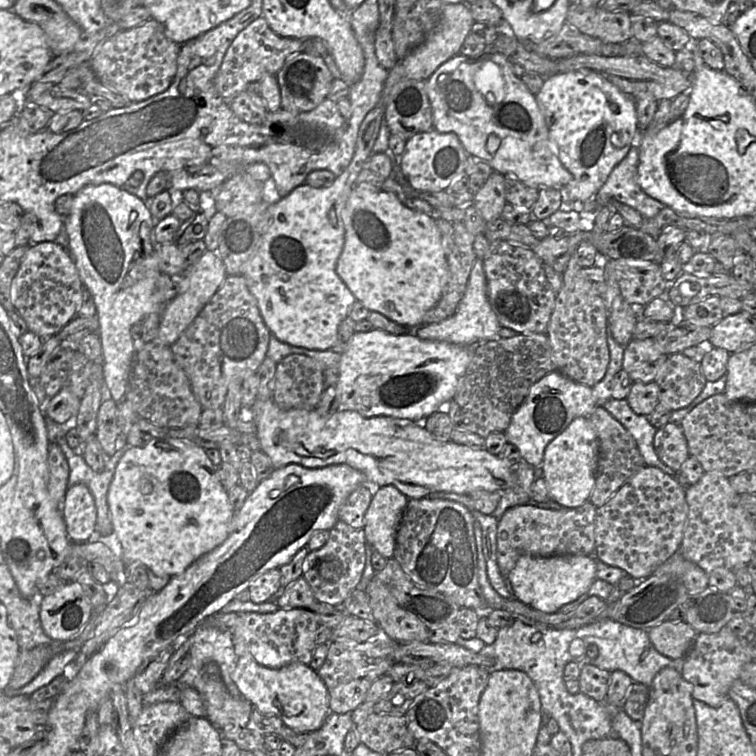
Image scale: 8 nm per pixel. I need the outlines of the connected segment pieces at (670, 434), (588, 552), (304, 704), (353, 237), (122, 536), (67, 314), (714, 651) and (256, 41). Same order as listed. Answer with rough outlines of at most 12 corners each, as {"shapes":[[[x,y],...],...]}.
{"shapes":[[[679,424],[657,429],[653,446],[674,471],[689,458]],[[507,509],[497,562],[522,555],[594,556],[596,510]],[[237,658],[232,679],[257,710],[301,732],[329,715],[308,664]],[[355,186],[336,273],[408,329],[448,277],[433,218]],[[126,447],[107,504],[125,565],[183,573],[235,513],[205,449]],[[56,241],[28,247],[12,303],[28,331],[57,334],[83,284]],[[733,632],[698,633],[683,659],[692,698],[717,707],[752,661]],[[260,17],[233,40],[214,84],[229,102],[276,73],[304,40]]]}

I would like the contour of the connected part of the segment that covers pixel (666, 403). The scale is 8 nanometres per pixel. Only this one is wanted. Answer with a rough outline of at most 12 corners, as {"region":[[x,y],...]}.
{"region":[[670,354],[654,381],[669,411],[707,382],[699,360]]}

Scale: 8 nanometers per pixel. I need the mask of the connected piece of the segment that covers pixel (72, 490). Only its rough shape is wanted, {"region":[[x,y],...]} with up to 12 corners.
{"region":[[85,484],[67,487],[62,516],[72,542],[94,537],[97,511]]}

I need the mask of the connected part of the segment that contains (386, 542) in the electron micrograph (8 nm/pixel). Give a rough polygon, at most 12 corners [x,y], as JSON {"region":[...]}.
{"region":[[392,485],[374,487],[364,514],[366,542],[393,558],[408,500]]}

